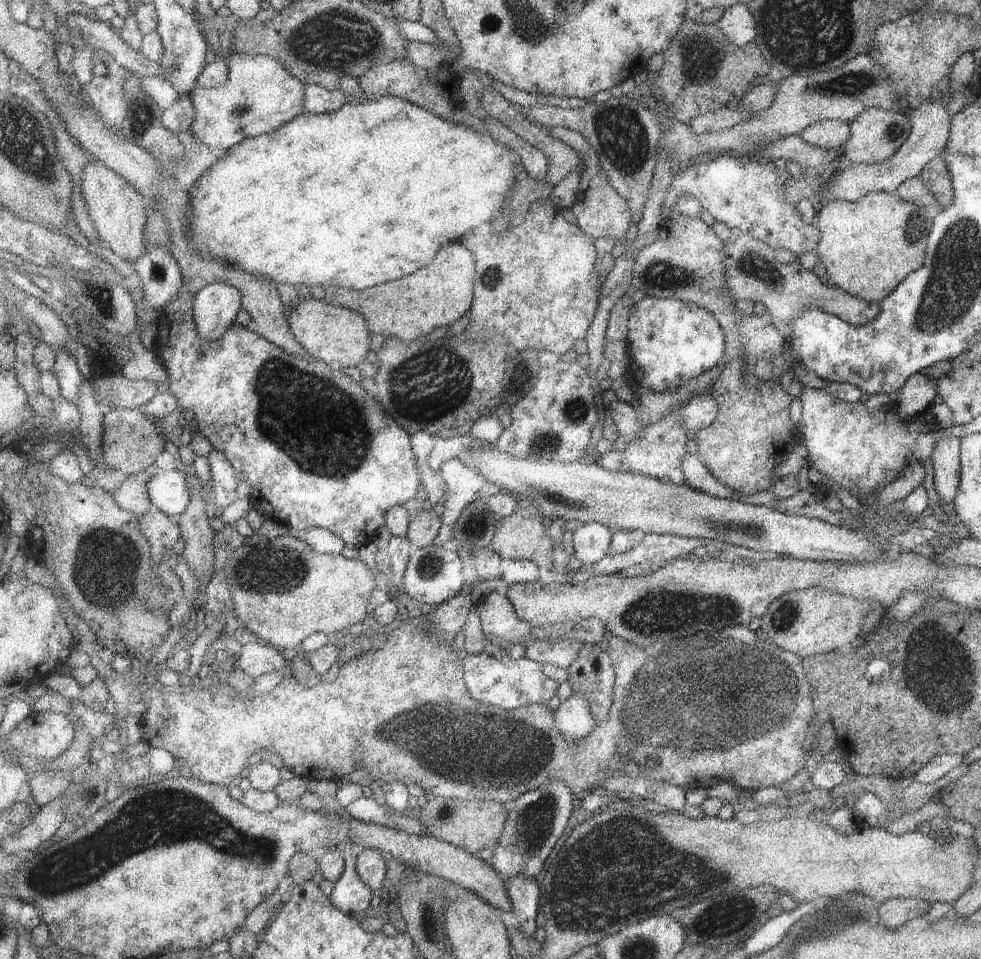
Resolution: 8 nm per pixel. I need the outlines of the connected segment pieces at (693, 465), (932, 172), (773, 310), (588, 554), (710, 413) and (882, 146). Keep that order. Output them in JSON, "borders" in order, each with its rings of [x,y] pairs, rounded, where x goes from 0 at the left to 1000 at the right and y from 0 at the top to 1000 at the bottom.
{"borders":[[[[700,475],[696,482],[696,492],[700,496],[700,503],[706,507],[707,510],[722,515],[726,518],[734,520],[751,519],[755,516],[746,512],[743,508],[737,507],[728,499],[726,494],[720,491],[720,488],[715,484],[715,479],[709,475]]],[[[961,158],[943,171],[934,185],[949,200],[950,206],[959,214],[959,217],[965,217],[969,213],[971,201],[968,184],[962,170]]],[[[747,241],[737,253],[736,274],[744,312],[748,317],[751,313],[776,315],[788,333],[791,344],[798,351],[805,348],[809,331],[825,322],[837,322],[874,340],[880,340],[895,330],[895,316],[872,311],[853,299],[838,297],[832,287],[815,277],[812,267],[807,274],[796,275],[796,286],[793,286],[790,275],[794,274],[788,268],[788,261],[779,252],[770,250],[764,243]]],[[[613,545],[592,546],[584,559],[586,559],[584,561],[586,580],[595,589],[613,584],[623,567],[623,555]]],[[[725,409],[715,410],[702,418],[695,428],[696,444],[707,450],[721,446],[730,438],[732,423]]],[[[898,112],[880,113],[872,123],[864,125],[865,142],[859,149],[862,171],[895,170],[906,165],[923,148],[927,133],[927,124],[922,119]]]]}

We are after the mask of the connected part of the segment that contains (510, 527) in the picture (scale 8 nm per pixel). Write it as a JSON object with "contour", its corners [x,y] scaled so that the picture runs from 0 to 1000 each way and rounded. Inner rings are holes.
{"contour":[[[528,530],[521,538],[507,544],[507,560],[502,574],[514,583],[545,585],[556,594],[564,592],[558,553],[550,546],[539,546]]]}

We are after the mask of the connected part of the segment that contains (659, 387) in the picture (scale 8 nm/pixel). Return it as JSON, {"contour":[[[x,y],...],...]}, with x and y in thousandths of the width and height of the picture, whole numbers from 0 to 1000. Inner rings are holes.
{"contour":[[[661,308],[642,323],[639,359],[642,365],[642,379],[638,382],[638,392],[645,390],[646,398],[672,412],[690,408],[702,397],[726,385],[737,369],[737,342],[730,332],[708,316],[699,316],[690,312],[675,312]]]}

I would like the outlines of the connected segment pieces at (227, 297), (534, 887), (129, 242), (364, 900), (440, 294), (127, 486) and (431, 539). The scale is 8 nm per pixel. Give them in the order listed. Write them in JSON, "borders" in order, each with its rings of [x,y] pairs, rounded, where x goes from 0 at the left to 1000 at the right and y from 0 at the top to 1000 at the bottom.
{"borders":[[[[217,295],[205,301],[197,314],[198,331],[205,352],[223,356],[242,338],[242,327],[249,321],[247,304],[231,295]]],[[[526,911],[516,918],[524,951],[520,955],[523,961],[541,978],[545,974],[547,955],[551,943],[551,927],[546,916],[536,911]]],[[[91,169],[87,174],[85,193],[83,194],[85,205],[89,211],[92,227],[97,231],[97,240],[105,252],[115,259],[115,265],[126,272],[138,273],[146,265],[148,254],[148,205],[126,184],[118,180],[105,169]]],[[[356,878],[350,882],[349,892],[353,897],[353,906],[348,918],[340,921],[340,926],[335,933],[339,943],[355,954],[368,949],[374,950],[381,932],[365,910],[364,899],[368,885],[364,878]]],[[[459,252],[444,265],[437,277],[421,286],[371,303],[333,299],[331,313],[336,318],[350,319],[372,328],[378,346],[393,352],[405,351],[420,356],[462,336],[470,336],[472,339],[471,330],[480,323],[483,316],[484,293],[484,267],[474,255]]],[[[152,491],[142,496],[129,498],[129,503],[117,514],[117,521],[122,529],[129,534],[140,536],[142,540],[148,538],[150,534],[156,532],[156,525],[151,516],[151,501],[153,499]]],[[[448,529],[426,534],[418,542],[416,562],[422,571],[438,570],[444,564],[448,553],[450,553],[450,540],[448,540]]]]}

